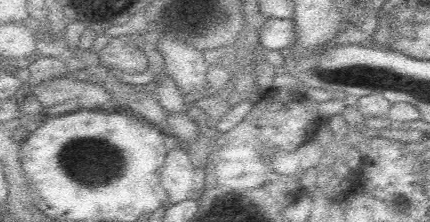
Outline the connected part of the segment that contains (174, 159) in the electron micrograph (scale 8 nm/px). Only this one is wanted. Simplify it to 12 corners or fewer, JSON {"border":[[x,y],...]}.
{"border":[[186,149],[166,153],[159,182],[170,205],[188,198],[196,168]]}

